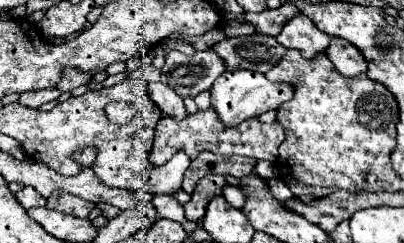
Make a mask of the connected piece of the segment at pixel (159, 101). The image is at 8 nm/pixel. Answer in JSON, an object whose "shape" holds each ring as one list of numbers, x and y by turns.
{"shape":[[151,83,149,85,151,89,151,99,153,103,161,109,161,113,165,117,173,117,173,119,183,119,187,113,185,113,185,105,183,105,183,99,171,91,167,85,163,83]]}

